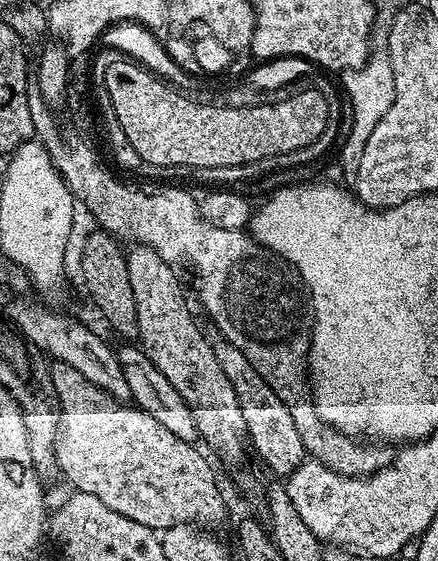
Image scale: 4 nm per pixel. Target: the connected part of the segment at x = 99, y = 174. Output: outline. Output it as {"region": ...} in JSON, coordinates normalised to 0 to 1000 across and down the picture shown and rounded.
{"region":[[[64,146],[66,201],[75,209],[80,241],[116,275],[126,299],[144,310],[162,346],[183,364],[189,362],[217,381],[217,390],[233,410],[251,419],[288,430],[297,419],[311,419],[320,435],[347,440],[372,463],[393,472],[427,467],[445,481],[445,497],[454,503],[454,533],[473,553],[477,567],[491,574],[507,602],[527,611],[555,631],[605,672],[605,686],[651,715],[651,729],[660,729],[669,743],[669,759],[687,779],[694,806],[708,816],[726,818],[751,836],[781,847],[826,848],[833,836],[863,836],[884,831],[888,804],[881,795],[852,786],[822,786],[817,781],[779,772],[760,758],[751,758],[733,743],[728,727],[719,724],[719,708],[710,702],[705,681],[705,635],[710,629],[710,586],[715,581],[715,556],[705,545],[705,528],[676,487],[674,478],[653,462],[623,447],[610,446],[562,410],[500,406],[473,396],[450,374],[450,355],[434,348],[418,333],[345,333],[333,340],[308,326],[279,326],[240,292],[226,285],[226,276],[199,255],[169,248],[162,241],[144,241],[135,219],[123,212],[119,193],[107,189],[89,150]]]}

